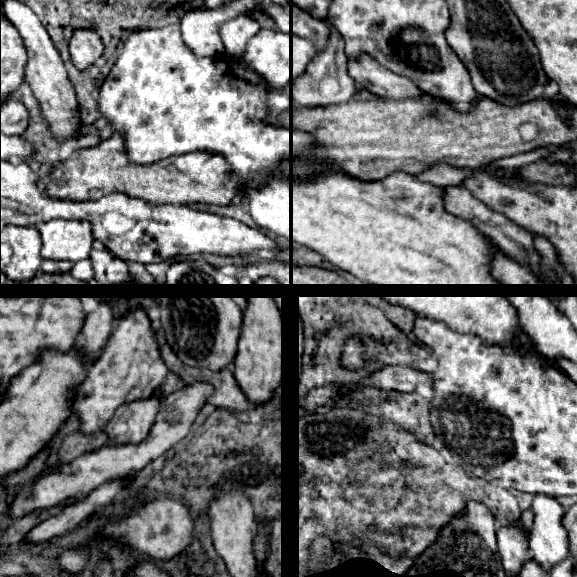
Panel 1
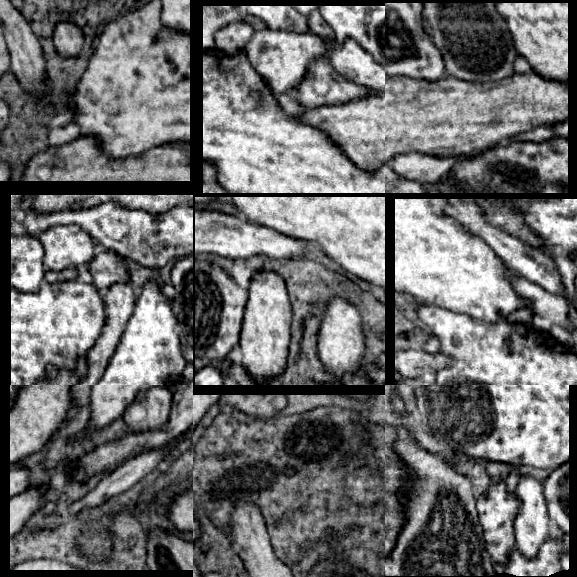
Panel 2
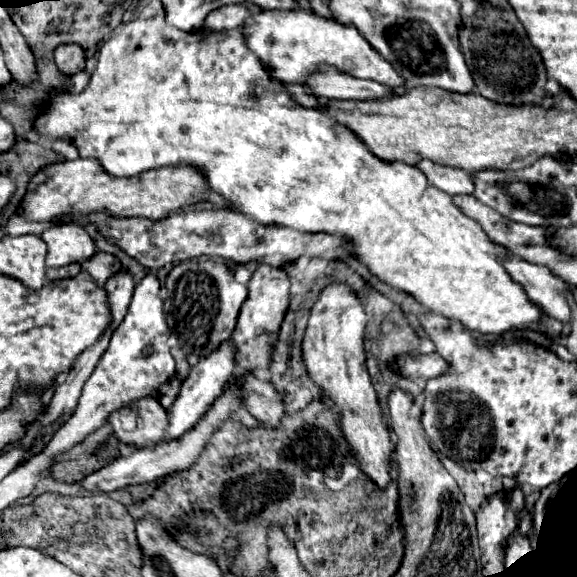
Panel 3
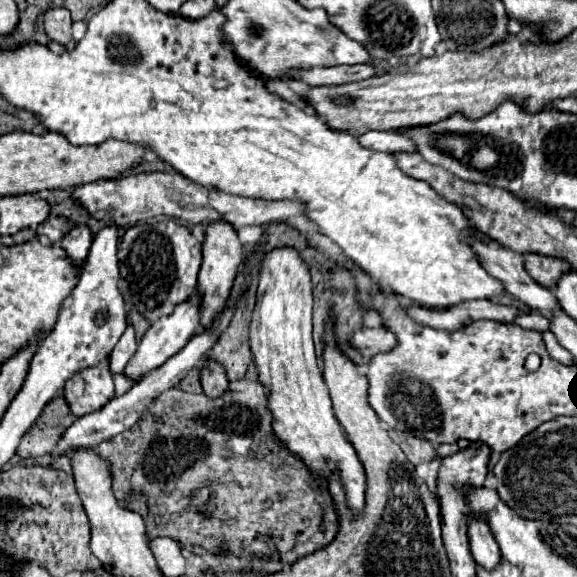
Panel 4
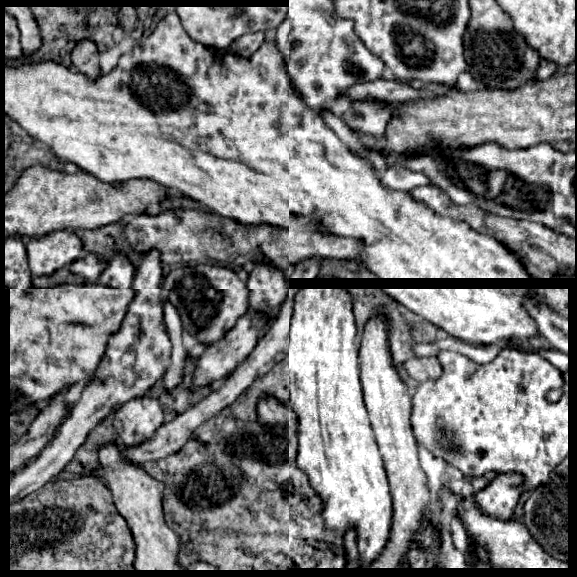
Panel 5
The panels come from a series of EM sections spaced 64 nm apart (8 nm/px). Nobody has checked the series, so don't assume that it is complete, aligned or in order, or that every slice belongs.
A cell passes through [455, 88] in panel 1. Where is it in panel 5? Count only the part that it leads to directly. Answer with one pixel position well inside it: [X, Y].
[410, 6]

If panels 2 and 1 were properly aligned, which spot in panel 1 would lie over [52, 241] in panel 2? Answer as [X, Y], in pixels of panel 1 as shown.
[50, 233]

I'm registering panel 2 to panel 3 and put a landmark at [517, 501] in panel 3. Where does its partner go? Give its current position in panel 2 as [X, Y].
[525, 481]

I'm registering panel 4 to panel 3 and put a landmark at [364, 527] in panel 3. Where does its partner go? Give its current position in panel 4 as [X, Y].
[296, 494]

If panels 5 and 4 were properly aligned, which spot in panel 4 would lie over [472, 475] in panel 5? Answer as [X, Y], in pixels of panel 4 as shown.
[444, 440]

